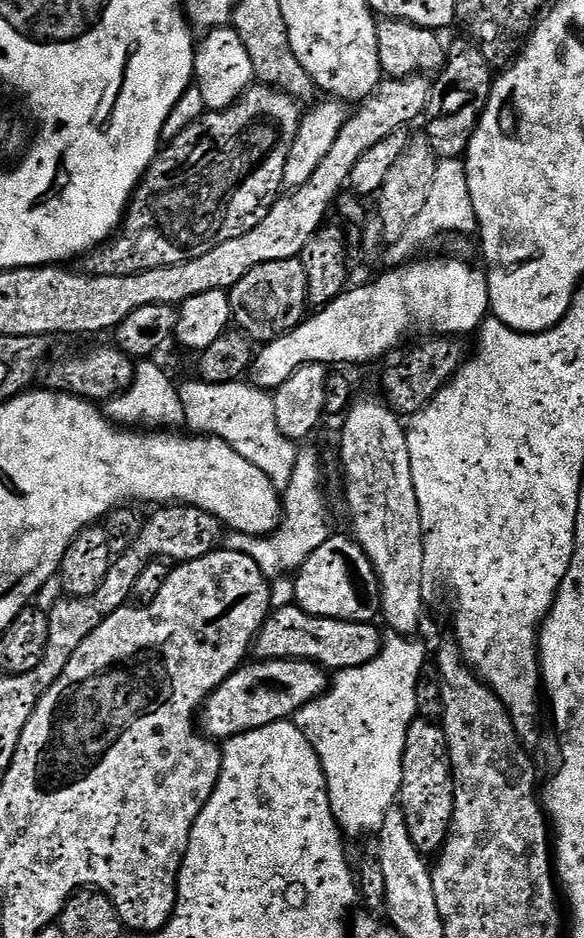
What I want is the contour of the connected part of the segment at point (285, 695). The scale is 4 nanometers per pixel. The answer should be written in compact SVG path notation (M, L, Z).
M262 660L245 663L222 686L208 695L202 709L203 735L223 742L243 732L270 726L296 715L300 708L314 702L329 689L330 676L309 660Z

